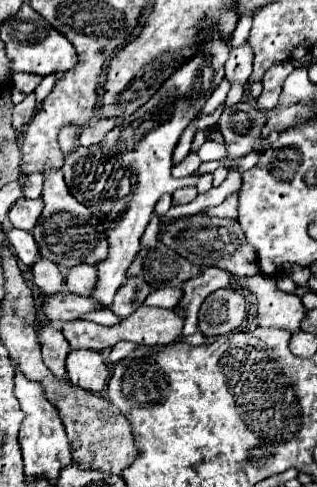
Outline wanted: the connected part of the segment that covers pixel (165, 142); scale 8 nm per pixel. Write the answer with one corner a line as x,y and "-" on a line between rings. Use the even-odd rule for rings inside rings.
201,33
199,37
207,41
207,49
203,49
195,61
187,61
183,69
177,69
147,105
141,105
131,117
123,119
123,125
109,131
101,143
75,147
61,167
67,187
77,201
89,207
105,225
109,255
97,263
99,273
91,293
103,307
111,307
115,293
125,283
125,271
139,253
139,239
151,221
157,199
163,193
173,193
183,187
179,179
171,177
173,149
181,133
199,115
209,95
225,77
225,63
231,47
215,41
215,33

